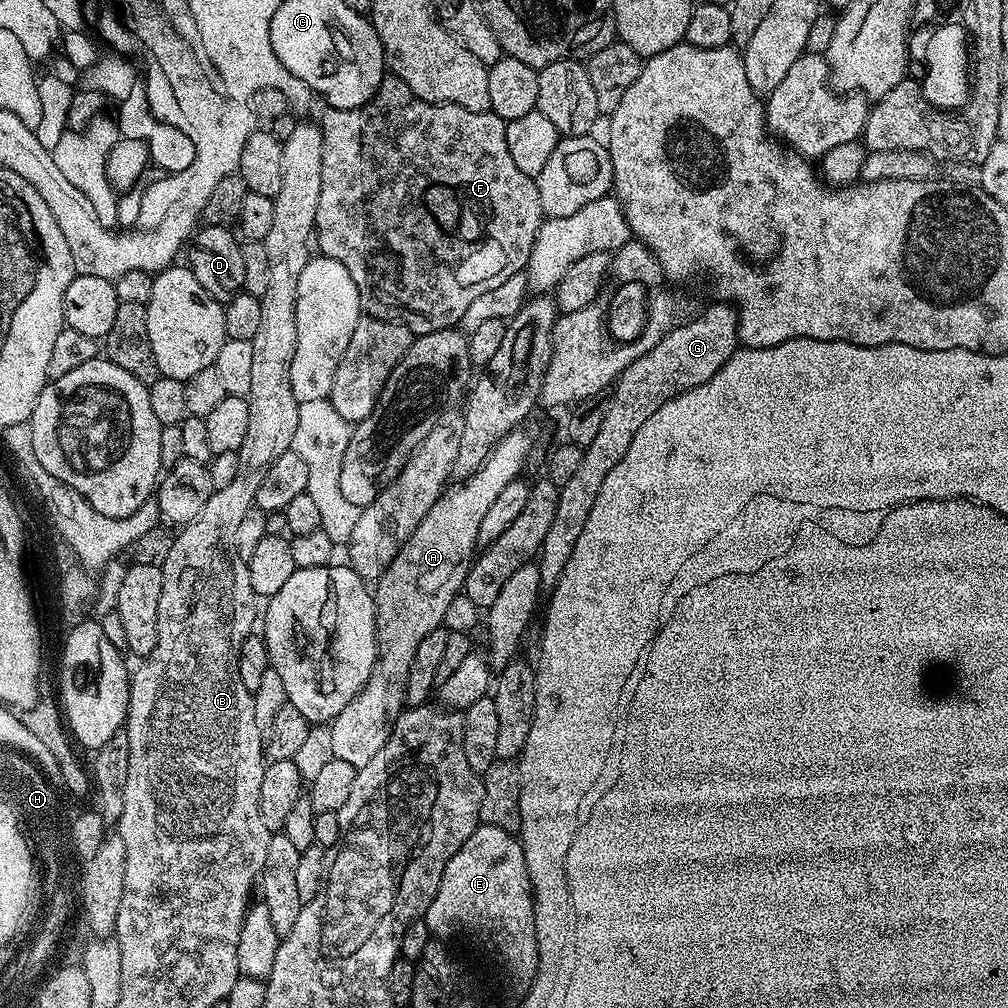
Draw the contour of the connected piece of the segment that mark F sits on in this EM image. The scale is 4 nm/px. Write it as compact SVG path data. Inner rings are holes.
M391 74L385 75L372 100L364 107L354 110L328 108L325 113L318 120L322 134L322 190L318 194L314 239L320 247L319 255L334 258L334 262L342 262L342 266L350 270L350 278L354 278L354 286L358 286L361 301L367 305L367 315L380 320L399 320L416 336L425 336L434 330L459 325L473 301L501 286L511 275L518 275L527 269L530 250L545 214L535 179L522 174L522 170L514 166L514 158L510 158L503 118L491 110L475 112L457 104L431 104L428 100L417 100L406 82Z

